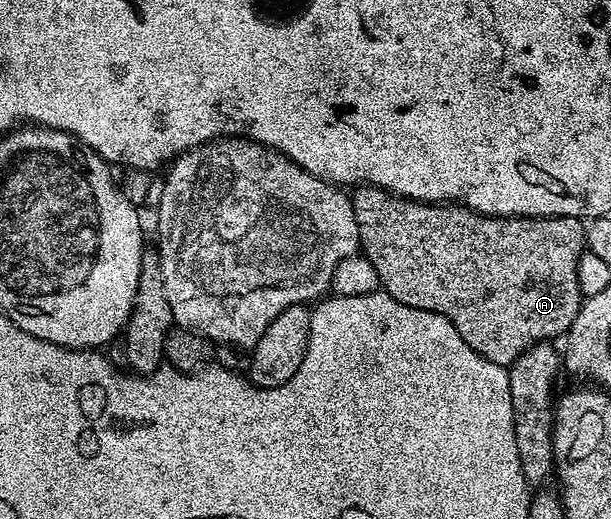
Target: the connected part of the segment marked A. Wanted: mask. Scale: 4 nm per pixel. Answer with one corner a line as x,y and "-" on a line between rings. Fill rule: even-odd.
361,186
352,193
351,199
355,210
357,223
357,239
360,255
375,268
378,275
380,291
386,292
395,302
403,302
403,306
415,306
415,310
427,310
447,318
455,330
459,330
459,338
475,350
487,362
510,365
525,353
525,349
533,344
553,342
564,337
569,331
571,322
575,322
575,314
579,314
583,299
577,281
577,270
581,253
586,251
586,225
576,216
484,216
482,212
473,212
463,204
446,202
444,204
421,204
417,200
405,200
402,196
395,196
383,188

